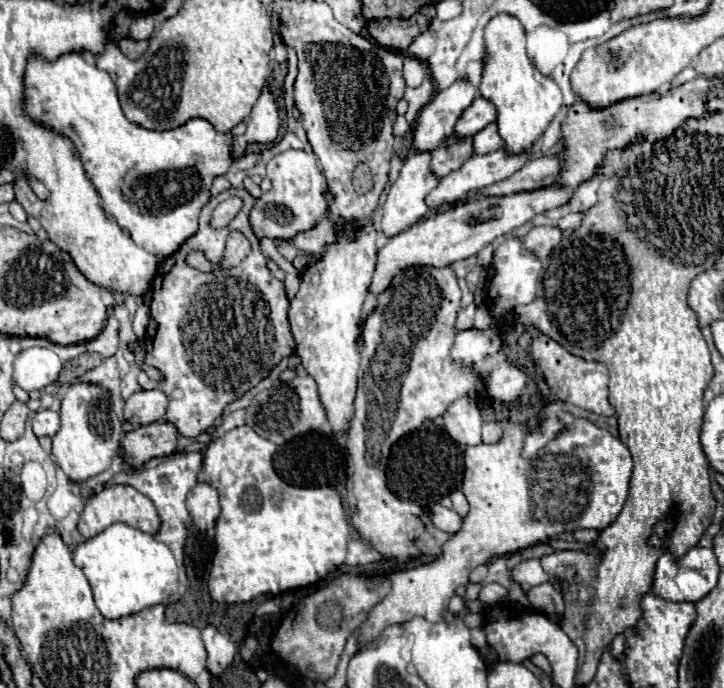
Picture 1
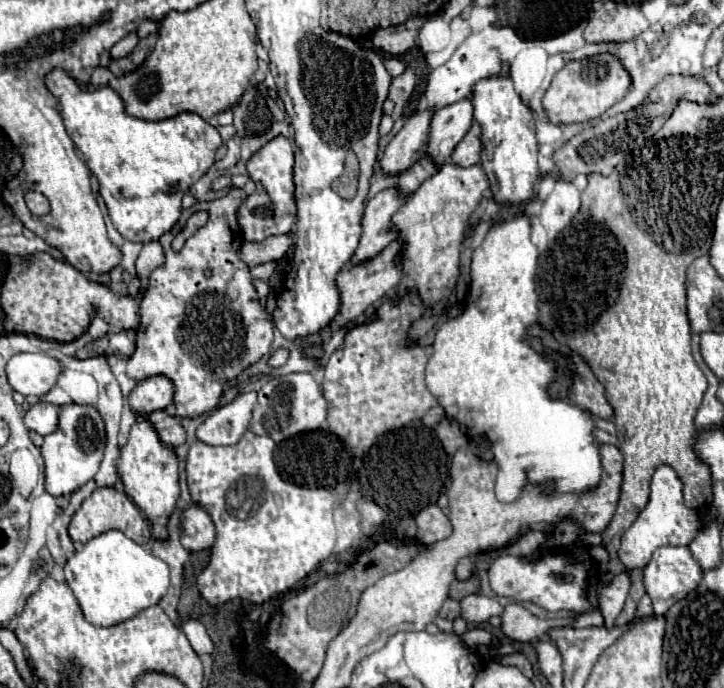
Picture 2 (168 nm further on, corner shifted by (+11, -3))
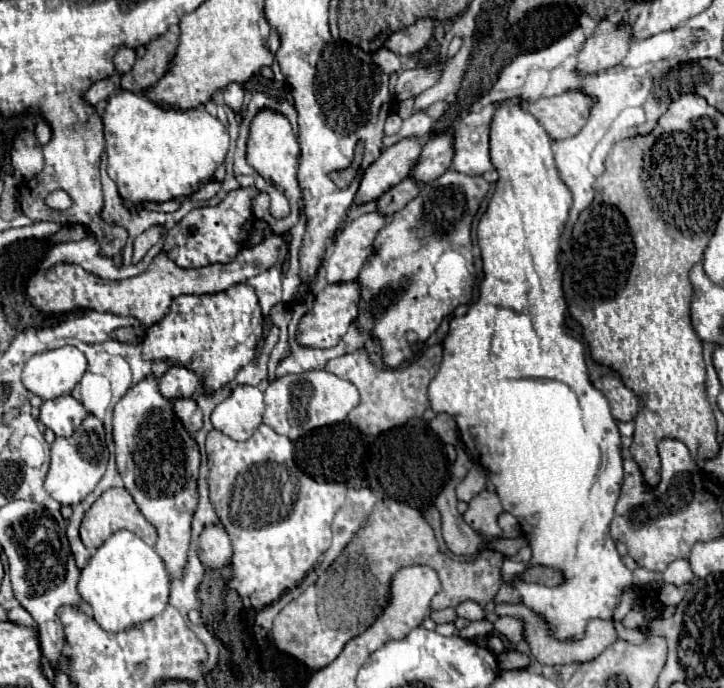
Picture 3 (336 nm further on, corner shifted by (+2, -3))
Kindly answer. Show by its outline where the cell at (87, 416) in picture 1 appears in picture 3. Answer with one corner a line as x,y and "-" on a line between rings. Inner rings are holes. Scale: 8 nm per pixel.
90,415
70,439
56,437
56,441
52,443
50,469
44,479
44,489
60,505
76,505
88,493
94,491
94,487
98,485
98,481
106,471
106,463
108,463
108,447
104,443
104,427
94,415

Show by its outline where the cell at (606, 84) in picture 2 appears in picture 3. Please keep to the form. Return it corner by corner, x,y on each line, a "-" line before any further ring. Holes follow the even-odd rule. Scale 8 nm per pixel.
566,91
556,97
538,99
538,103
530,103
526,111
538,119
552,141
558,141
576,135
584,127
592,103
594,101
580,91

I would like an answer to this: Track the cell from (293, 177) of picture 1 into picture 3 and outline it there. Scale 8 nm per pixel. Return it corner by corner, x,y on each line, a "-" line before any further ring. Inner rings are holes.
260,109
252,123
250,123
250,137
248,137
248,145
246,145
246,159
248,163
266,179
270,181
276,189
280,191
286,191
286,197
290,201
290,215
284,217
284,219
274,219
270,215
270,197
268,193
260,193
256,199
254,199
254,215
258,219
264,219
272,231
276,235
282,235
286,233
296,221
298,221
298,199
300,199
300,187
298,187
298,179
296,179
296,169
298,169
298,155
300,155
300,147
298,147
298,139
292,131
292,125
290,121
286,119
286,115
278,113
278,111
272,111
272,109

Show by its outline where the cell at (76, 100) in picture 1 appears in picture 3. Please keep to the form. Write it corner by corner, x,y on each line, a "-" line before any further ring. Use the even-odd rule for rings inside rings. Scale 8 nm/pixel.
122,91
108,99
108,107
102,115
106,153
108,153
108,175
118,185
120,195
134,207
142,201
170,201
188,197
198,191
202,185
212,181
214,171
224,163
228,153
228,131
226,127
212,117
208,111
194,109
168,109
152,103
150,99

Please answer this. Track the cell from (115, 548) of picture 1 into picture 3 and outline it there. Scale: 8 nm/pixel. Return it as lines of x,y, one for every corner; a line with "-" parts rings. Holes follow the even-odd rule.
116,531
82,569
78,591
88,601
98,625
104,631
120,633
164,611
170,597
170,577
166,577
166,567
154,547
146,545
136,533

